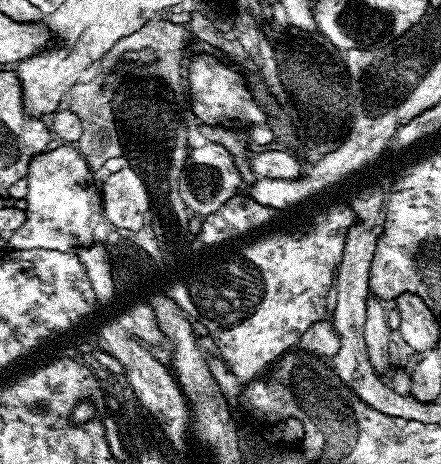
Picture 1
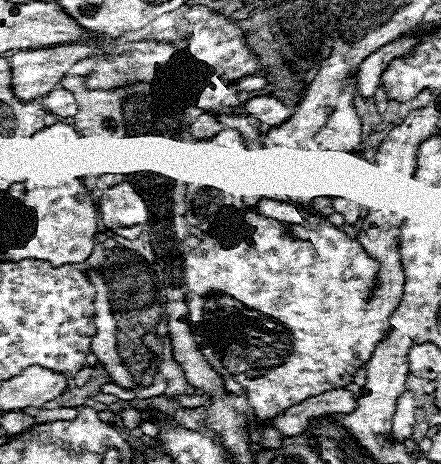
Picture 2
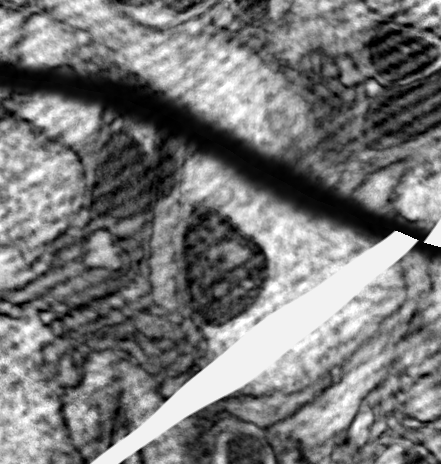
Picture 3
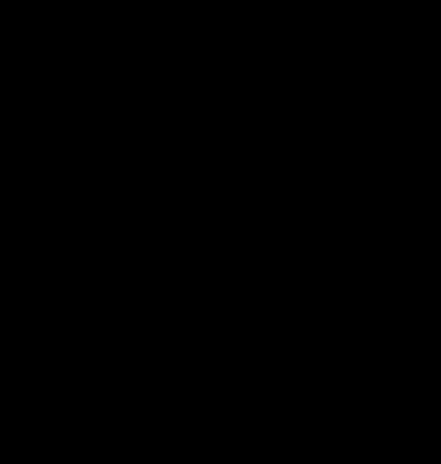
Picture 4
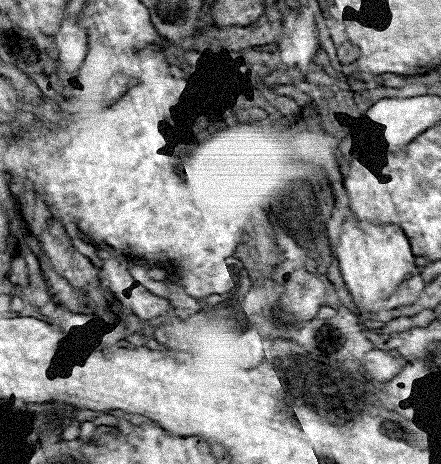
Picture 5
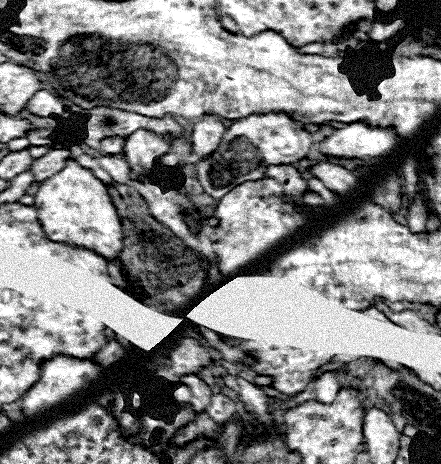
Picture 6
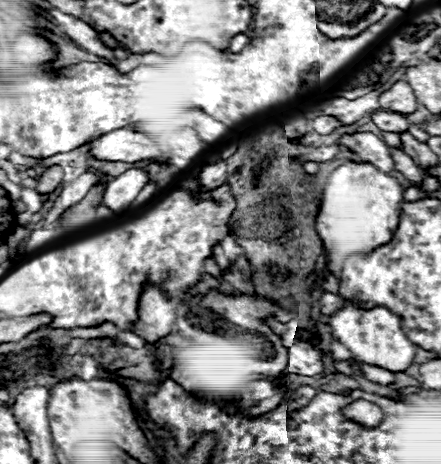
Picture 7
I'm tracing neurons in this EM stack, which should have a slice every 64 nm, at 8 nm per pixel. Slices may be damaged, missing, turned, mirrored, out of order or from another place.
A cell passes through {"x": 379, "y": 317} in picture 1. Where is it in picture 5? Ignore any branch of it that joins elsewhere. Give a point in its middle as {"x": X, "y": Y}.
{"x": 71, "y": 41}

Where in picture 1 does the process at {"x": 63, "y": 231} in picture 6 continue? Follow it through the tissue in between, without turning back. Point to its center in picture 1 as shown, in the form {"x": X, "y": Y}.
{"x": 64, "y": 205}

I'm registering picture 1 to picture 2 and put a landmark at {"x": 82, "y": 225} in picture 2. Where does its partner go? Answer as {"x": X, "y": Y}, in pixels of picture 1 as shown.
{"x": 88, "y": 214}

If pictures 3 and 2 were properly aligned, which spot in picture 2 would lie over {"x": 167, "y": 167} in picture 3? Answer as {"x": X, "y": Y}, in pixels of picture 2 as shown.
{"x": 172, "y": 262}

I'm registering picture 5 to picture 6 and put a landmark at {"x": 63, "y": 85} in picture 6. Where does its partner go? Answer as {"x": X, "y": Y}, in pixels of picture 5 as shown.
{"x": 369, "y": 383}

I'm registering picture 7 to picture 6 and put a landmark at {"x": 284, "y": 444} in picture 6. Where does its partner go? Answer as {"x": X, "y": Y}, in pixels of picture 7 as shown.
{"x": 135, "y": 418}

